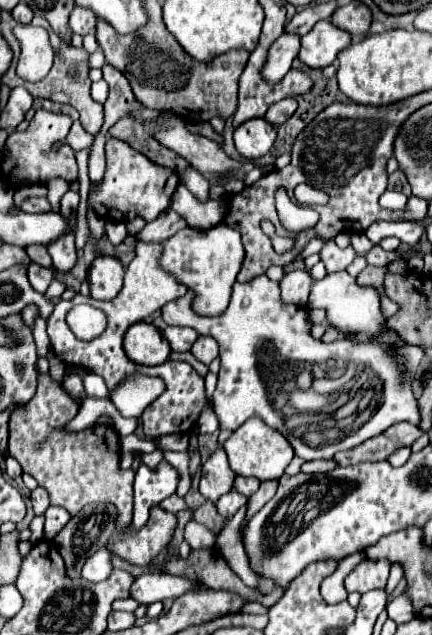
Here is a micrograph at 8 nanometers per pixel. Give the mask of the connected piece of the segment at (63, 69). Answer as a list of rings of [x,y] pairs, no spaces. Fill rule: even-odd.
[[[50,28],[50,44],[52,48],[56,50],[56,60],[54,60],[54,66],[52,70],[48,72],[48,76],[42,80],[42,82],[36,82],[36,84],[28,84],[24,82],[24,88],[36,96],[36,98],[48,98],[52,102],[62,102],[62,104],[70,104],[78,110],[80,114],[80,120],[82,120],[82,126],[96,134],[100,130],[100,122],[104,120],[104,114],[102,114],[102,104],[94,102],[92,96],[90,96],[90,86],[92,86],[92,80],[88,78],[88,72],[90,72],[90,66],[88,66],[88,58],[90,54],[84,50],[84,48],[76,48],[68,42],[64,42],[58,34],[54,34]]]

